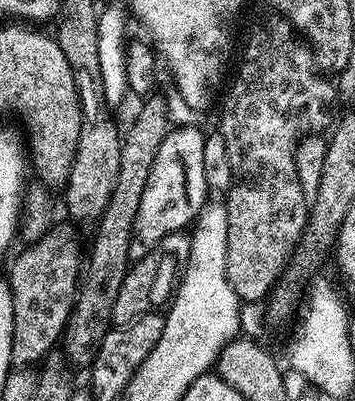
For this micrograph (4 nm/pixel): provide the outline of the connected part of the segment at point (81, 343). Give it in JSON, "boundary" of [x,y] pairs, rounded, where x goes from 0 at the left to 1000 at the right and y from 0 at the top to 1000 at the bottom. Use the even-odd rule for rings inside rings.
{"boundary":[[[439,224],[403,247],[403,259],[358,334],[346,337],[338,431],[330,436],[327,464],[318,466],[315,494],[296,519],[296,534],[273,551],[270,589],[254,623],[248,668],[223,711],[208,751],[208,768],[189,798],[177,830],[183,885],[194,900],[251,913],[262,908],[279,858],[304,830],[315,800],[313,766],[324,761],[338,728],[338,711],[366,666],[366,608],[372,611],[380,539],[392,529],[394,499],[403,494],[406,466],[425,431],[428,404],[439,377],[482,322],[476,252],[465,227]]]}

